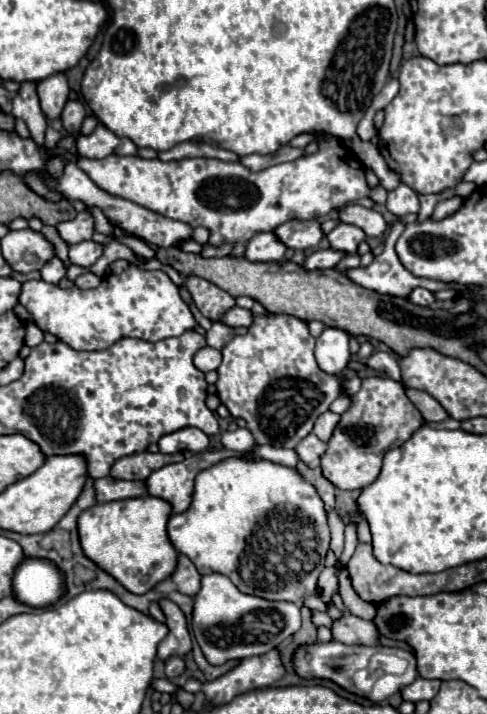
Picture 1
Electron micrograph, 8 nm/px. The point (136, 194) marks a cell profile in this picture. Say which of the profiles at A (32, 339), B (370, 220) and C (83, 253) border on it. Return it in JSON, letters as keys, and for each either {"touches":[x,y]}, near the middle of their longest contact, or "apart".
{"A":"apart","B":{"touches":[346,205]},"C":"apart"}

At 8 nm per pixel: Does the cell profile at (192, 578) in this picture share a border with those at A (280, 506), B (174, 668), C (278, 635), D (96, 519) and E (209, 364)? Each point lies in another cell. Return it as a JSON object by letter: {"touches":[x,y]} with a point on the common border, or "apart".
{"A":{"touches":[192,562]},"B":"apart","C":{"touches":[200,586]},"D":{"touches":[175,568]},"E":"apart"}

